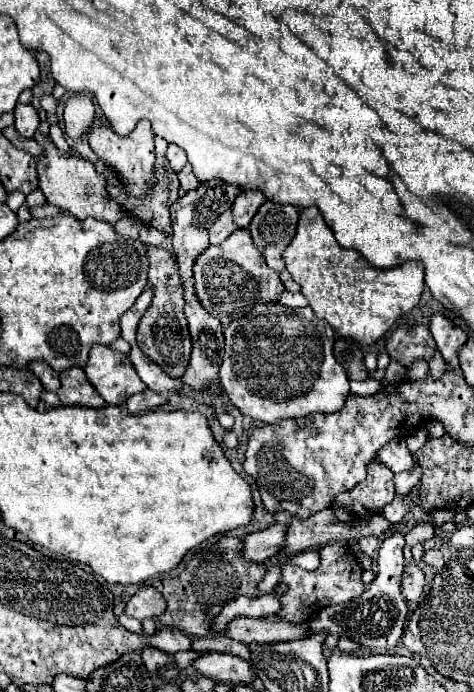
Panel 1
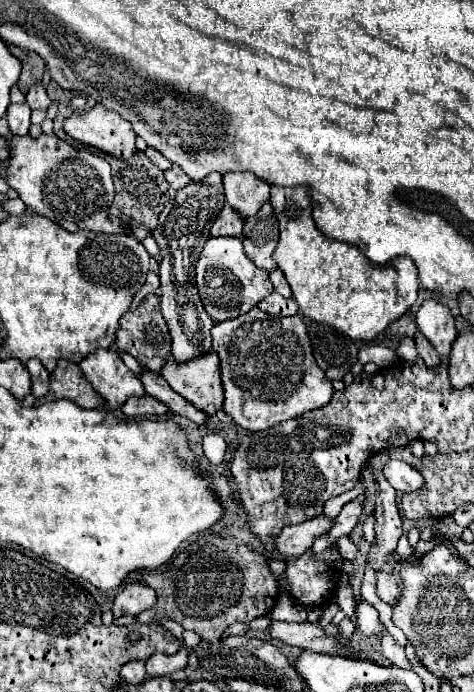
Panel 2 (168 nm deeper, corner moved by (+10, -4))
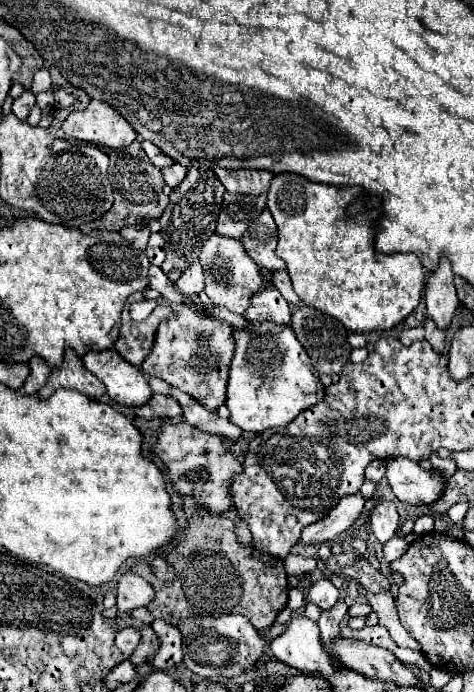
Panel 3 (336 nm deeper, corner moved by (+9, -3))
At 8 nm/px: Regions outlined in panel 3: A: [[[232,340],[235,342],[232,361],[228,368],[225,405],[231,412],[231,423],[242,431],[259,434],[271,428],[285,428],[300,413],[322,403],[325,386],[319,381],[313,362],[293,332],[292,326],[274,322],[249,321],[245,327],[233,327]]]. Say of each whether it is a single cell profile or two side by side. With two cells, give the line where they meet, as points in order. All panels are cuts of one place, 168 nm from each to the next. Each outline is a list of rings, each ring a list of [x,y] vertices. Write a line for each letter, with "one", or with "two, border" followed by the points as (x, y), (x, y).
A: one

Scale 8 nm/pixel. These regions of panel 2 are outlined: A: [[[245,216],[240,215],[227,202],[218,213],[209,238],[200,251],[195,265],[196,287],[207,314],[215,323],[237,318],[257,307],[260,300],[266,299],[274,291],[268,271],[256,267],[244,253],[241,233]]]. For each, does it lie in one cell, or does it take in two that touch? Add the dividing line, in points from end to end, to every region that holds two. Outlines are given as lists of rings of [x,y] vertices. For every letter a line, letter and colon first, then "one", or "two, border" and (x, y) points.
A: two, border (211, 237), (226, 236), (240, 237)

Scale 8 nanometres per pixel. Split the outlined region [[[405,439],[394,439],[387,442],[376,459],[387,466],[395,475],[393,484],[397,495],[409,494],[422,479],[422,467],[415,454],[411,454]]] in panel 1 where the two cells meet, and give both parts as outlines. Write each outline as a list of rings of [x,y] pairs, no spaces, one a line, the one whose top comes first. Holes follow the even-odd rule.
[[[394,439],[387,442],[379,452],[376,459],[387,466],[395,475],[399,472],[411,471],[414,466],[413,456],[411,456],[405,439]]]
[[[412,453],[411,456],[413,456],[414,462],[411,471],[399,472],[393,476],[393,484],[397,495],[409,494],[410,490],[421,482],[423,474],[422,467],[418,464],[415,454]]]

